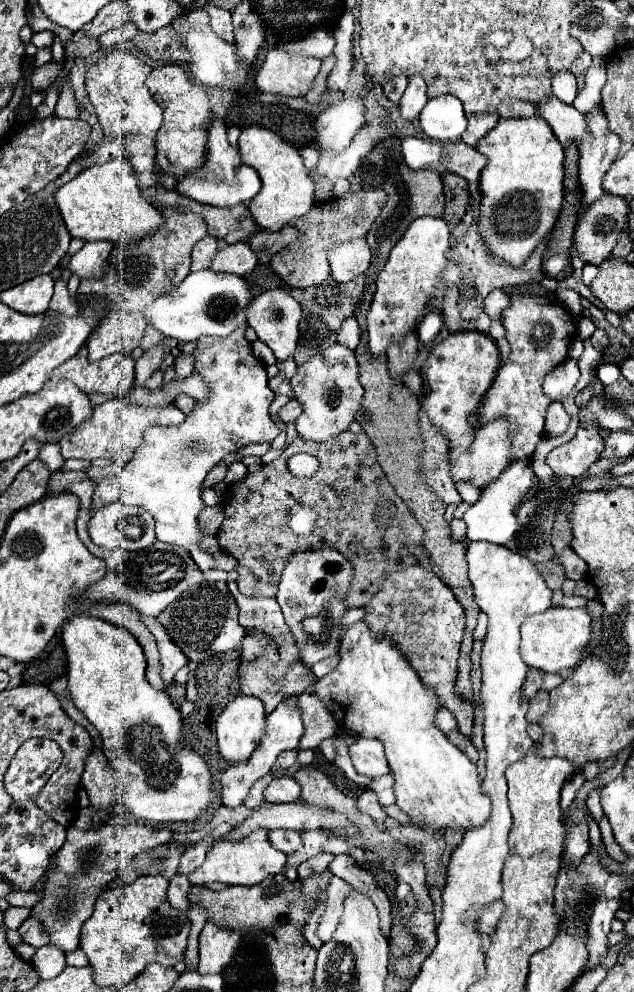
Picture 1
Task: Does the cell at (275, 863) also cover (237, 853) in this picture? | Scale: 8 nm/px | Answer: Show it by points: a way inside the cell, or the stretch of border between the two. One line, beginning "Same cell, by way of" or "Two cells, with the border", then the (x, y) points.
Same cell, by way of (256, 859)

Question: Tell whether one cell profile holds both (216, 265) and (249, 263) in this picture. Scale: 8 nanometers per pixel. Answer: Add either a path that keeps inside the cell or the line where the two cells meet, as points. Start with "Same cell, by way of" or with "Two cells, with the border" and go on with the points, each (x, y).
Same cell, by way of (243, 267)

